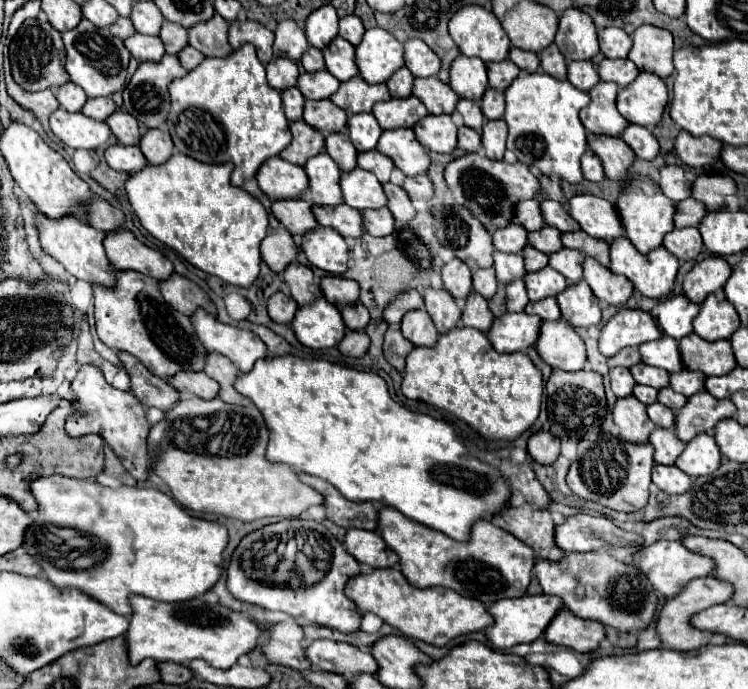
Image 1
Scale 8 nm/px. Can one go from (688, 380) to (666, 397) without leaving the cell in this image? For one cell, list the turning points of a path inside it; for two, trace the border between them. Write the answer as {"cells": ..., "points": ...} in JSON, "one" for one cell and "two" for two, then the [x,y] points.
{"cells":"two","points":[[669,386],[675,392],[678,392],[679,394],[686,396],[688,399]]}

